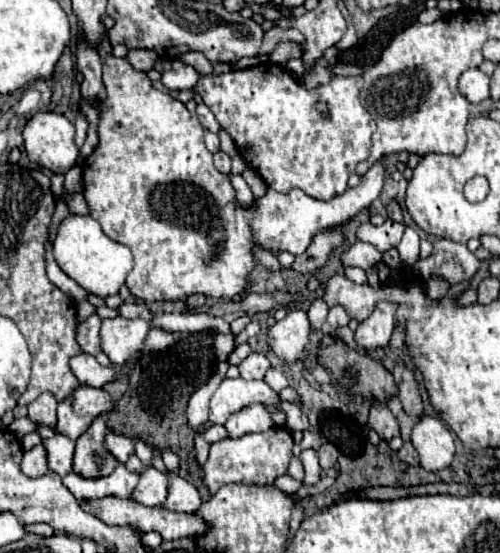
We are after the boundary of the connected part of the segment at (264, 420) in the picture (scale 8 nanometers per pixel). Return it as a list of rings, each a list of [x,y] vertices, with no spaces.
[[[263,405],[247,407],[231,415],[225,423],[229,437],[243,437],[245,433],[253,433],[253,431],[267,431],[271,429],[271,425],[273,425],[271,413],[267,413],[267,407]]]

